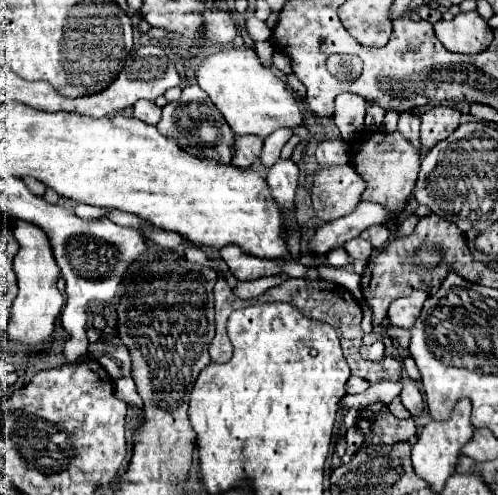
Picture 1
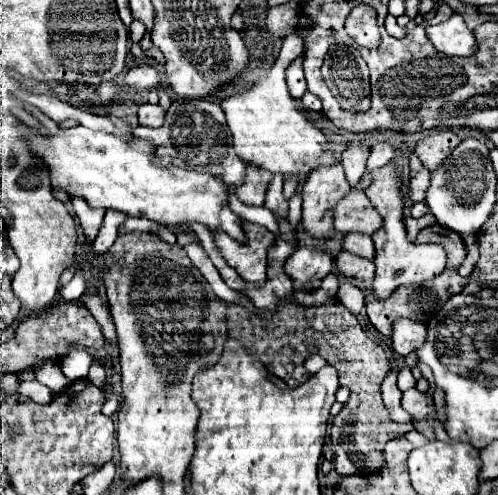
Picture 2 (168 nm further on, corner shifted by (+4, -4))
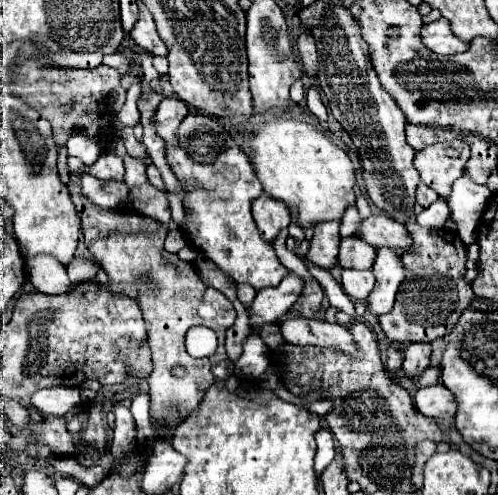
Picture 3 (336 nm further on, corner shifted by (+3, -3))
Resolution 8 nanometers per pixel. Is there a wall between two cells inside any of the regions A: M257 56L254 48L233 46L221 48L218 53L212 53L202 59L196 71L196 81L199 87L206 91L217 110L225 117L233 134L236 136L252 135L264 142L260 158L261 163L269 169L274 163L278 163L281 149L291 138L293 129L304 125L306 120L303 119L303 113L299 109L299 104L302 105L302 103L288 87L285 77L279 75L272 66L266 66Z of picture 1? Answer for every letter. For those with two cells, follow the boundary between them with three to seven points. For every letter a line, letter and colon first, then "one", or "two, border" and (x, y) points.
A: two, border (291, 131), (286, 127), (281, 127), (262, 140)

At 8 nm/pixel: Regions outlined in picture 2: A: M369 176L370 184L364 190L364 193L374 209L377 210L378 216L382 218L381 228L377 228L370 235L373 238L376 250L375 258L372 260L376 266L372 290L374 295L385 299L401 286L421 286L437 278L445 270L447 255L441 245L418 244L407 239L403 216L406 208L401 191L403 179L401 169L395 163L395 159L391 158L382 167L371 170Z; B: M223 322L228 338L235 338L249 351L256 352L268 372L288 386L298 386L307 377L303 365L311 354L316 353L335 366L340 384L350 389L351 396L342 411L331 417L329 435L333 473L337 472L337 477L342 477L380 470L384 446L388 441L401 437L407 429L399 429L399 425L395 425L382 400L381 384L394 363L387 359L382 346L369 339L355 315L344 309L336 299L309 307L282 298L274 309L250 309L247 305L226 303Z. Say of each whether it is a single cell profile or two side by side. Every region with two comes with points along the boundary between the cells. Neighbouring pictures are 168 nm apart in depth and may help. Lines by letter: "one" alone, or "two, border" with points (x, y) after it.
A: one
B: one

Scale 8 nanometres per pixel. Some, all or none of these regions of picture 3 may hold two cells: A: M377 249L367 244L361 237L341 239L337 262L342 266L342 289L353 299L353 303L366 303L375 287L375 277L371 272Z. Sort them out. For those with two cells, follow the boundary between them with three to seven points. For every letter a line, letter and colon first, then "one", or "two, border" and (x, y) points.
A: two, border (342, 269), (356, 269), (370, 270)

